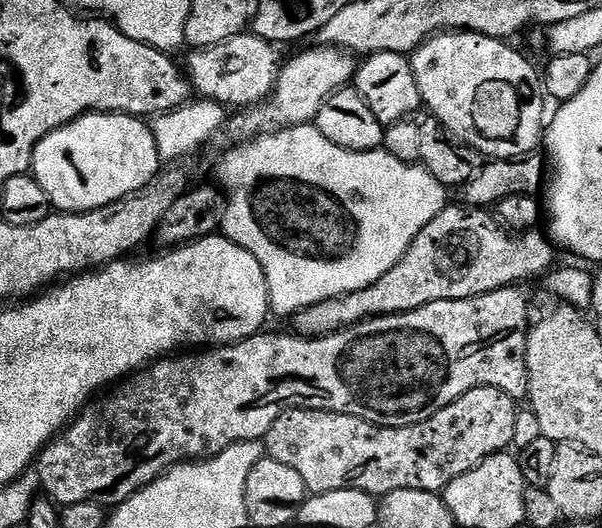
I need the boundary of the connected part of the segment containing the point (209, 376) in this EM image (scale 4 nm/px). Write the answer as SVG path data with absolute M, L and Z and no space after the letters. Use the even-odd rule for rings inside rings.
M505 286L503 290L488 292L484 296L465 298L449 302L440 300L428 304L424 308L416 308L412 312L403 314L385 314L379 318L370 318L355 326L349 326L328 334L323 338L304 338L297 332L290 334L266 334L259 332L243 342L231 342L229 346L216 346L203 349L201 352L182 352L177 356L159 358L149 366L131 374L125 380L119 381L113 387L111 398L99 397L91 401L80 411L77 418L54 439L53 442L42 449L40 462L46 466L62 466L62 506L80 504L81 502L100 502L103 504L117 504L126 498L132 497L138 490L143 490L149 482L154 482L159 476L165 474L171 466L179 465L191 460L213 458L214 455L224 452L237 442L257 442L265 439L268 428L276 424L276 420L285 410L327 410L337 414L356 416L365 422L377 426L391 426L404 428L412 424L420 424L436 412L440 412L448 404L452 404L464 392L477 386L491 386L500 388L509 398L515 400L525 399L530 393L530 376L526 367L526 335L532 321L532 313L526 307L526 294L518 286Z

